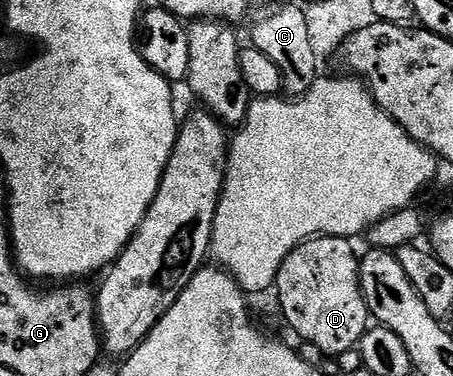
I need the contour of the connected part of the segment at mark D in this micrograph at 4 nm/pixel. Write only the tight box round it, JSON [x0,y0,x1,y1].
[275,236,371,356]

